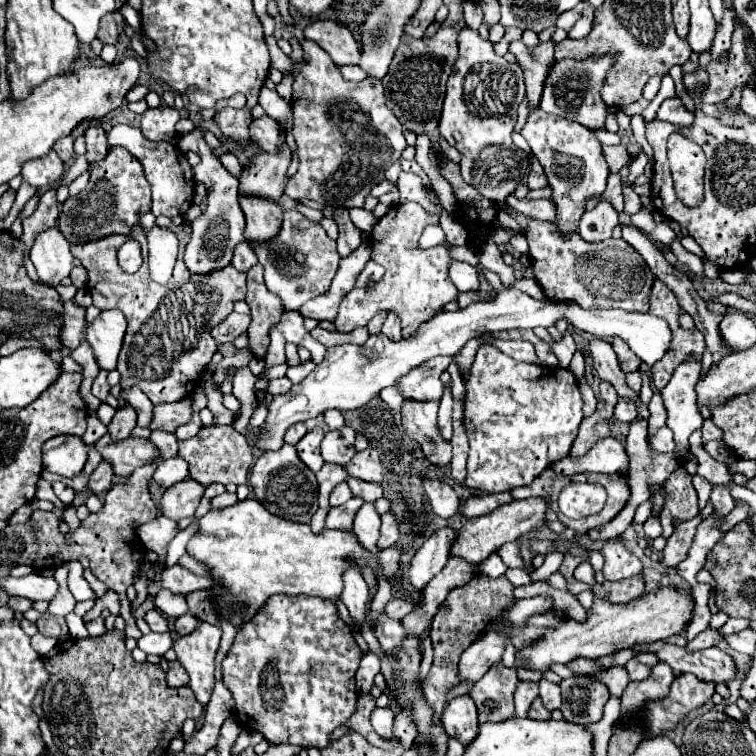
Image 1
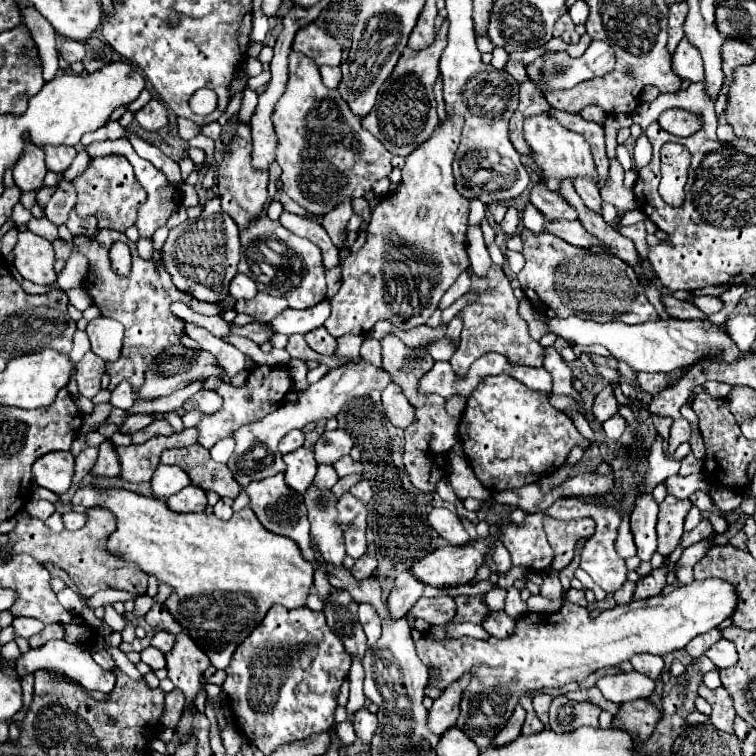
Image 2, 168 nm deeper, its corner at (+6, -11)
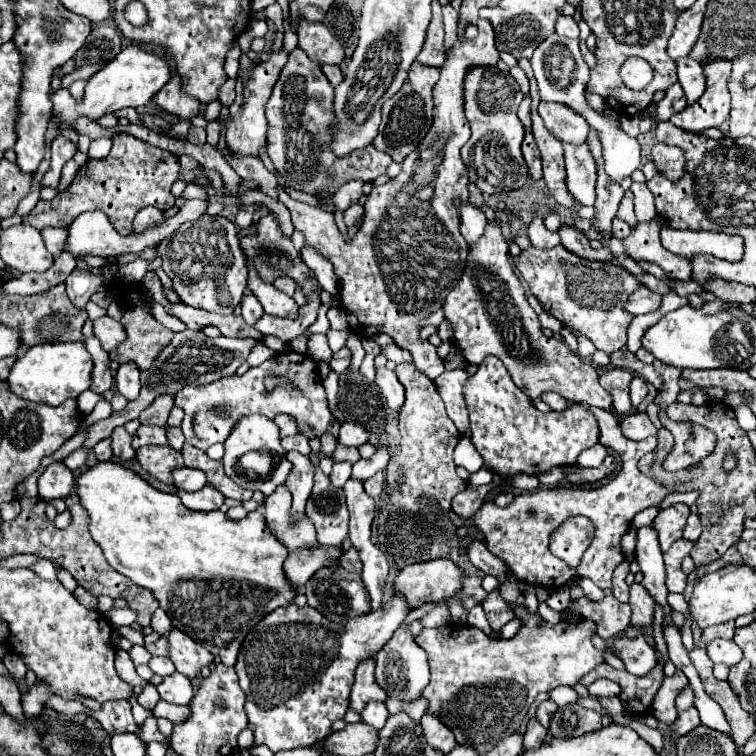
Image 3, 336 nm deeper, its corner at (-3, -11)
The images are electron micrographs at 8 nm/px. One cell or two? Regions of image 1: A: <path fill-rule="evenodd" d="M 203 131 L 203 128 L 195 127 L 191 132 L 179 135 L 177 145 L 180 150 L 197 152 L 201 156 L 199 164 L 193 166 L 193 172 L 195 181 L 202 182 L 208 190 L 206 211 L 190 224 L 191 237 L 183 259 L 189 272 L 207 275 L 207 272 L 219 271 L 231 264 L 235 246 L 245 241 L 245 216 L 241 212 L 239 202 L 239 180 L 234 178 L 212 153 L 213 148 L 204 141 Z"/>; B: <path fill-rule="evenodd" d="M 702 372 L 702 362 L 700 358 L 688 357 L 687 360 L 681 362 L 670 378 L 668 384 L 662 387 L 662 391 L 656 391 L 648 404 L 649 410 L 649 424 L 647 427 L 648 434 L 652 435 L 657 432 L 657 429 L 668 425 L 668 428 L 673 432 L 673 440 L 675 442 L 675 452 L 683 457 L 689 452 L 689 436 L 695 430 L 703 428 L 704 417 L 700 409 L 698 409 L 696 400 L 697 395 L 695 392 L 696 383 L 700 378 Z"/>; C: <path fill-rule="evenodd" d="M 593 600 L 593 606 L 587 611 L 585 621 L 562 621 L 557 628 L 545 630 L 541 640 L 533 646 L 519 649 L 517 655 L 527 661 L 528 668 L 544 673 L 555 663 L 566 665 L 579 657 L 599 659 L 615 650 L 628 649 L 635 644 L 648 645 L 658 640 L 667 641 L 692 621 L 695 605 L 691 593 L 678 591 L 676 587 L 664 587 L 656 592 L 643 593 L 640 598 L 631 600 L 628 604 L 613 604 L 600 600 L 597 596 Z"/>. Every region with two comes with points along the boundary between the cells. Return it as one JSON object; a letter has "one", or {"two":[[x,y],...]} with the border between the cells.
{"A":"one","B":{"two":[[661,392],[666,411],[665,422],[667,424]]},"C":"one"}

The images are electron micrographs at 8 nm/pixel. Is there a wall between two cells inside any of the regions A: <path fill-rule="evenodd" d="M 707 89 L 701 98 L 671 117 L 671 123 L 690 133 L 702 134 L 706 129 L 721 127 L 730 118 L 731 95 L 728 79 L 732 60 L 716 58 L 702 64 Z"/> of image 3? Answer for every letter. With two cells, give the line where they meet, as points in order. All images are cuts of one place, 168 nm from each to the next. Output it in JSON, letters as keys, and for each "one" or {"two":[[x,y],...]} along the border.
{"A":"one"}

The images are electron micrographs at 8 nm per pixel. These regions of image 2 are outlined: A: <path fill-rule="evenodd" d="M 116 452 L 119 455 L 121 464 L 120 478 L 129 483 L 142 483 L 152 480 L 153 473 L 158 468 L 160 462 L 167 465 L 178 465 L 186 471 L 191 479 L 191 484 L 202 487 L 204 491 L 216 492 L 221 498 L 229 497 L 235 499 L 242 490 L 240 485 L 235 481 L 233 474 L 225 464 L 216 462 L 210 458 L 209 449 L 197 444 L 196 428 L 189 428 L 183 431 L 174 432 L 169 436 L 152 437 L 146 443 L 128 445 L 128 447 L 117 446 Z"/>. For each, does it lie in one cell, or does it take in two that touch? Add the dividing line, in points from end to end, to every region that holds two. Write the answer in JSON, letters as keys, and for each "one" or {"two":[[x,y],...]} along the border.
{"A":{"two":[[196,444],[167,448],[160,455],[161,461]]}}

